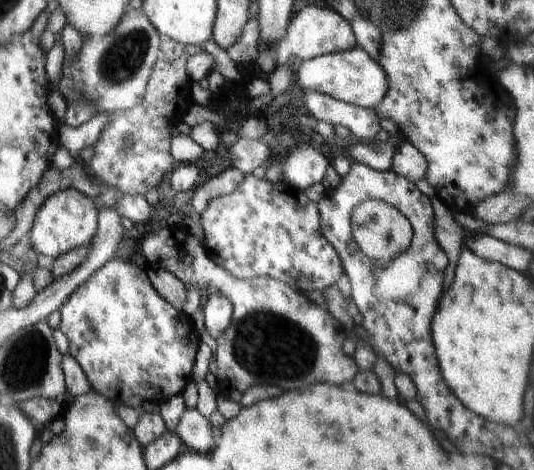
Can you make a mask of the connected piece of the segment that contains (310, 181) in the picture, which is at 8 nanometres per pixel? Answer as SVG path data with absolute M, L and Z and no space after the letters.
M313 144L294 149L284 161L284 180L293 186L305 190L308 186L321 182L325 178L329 161L315 149Z

